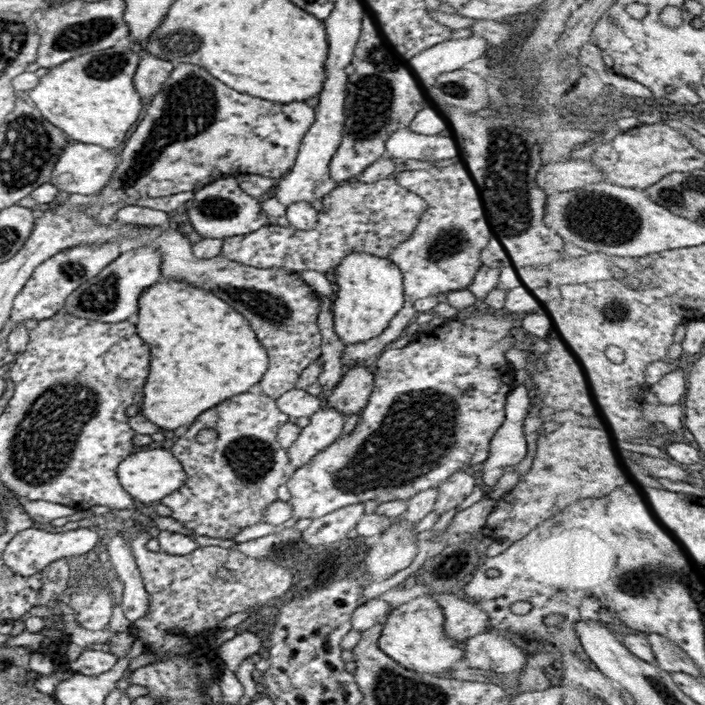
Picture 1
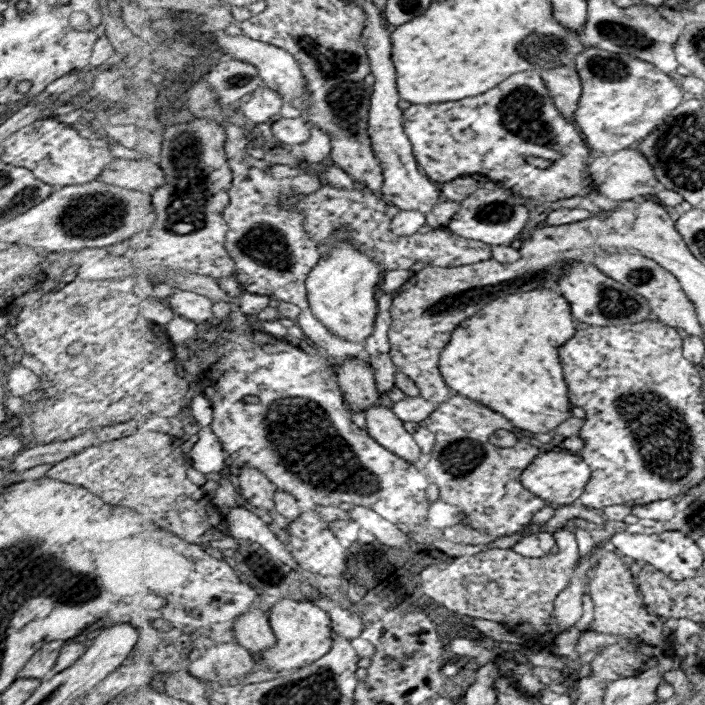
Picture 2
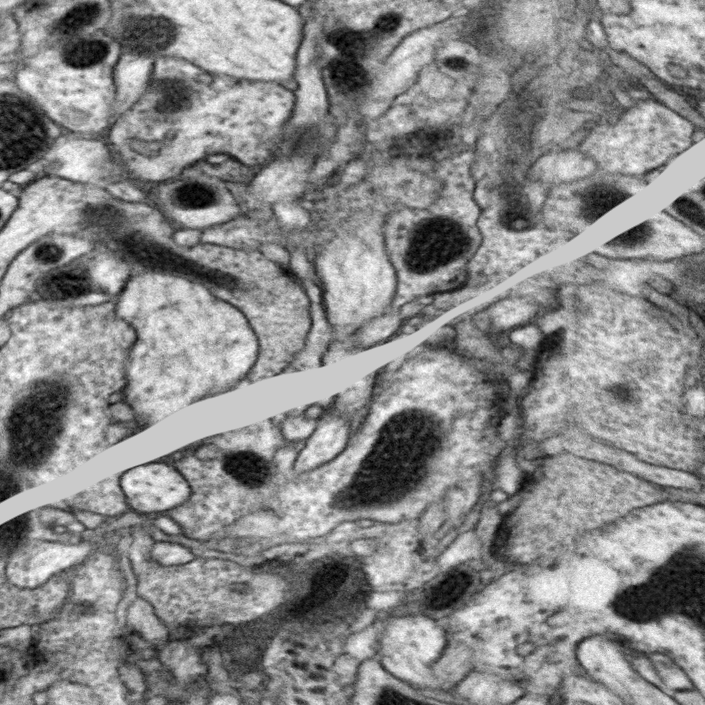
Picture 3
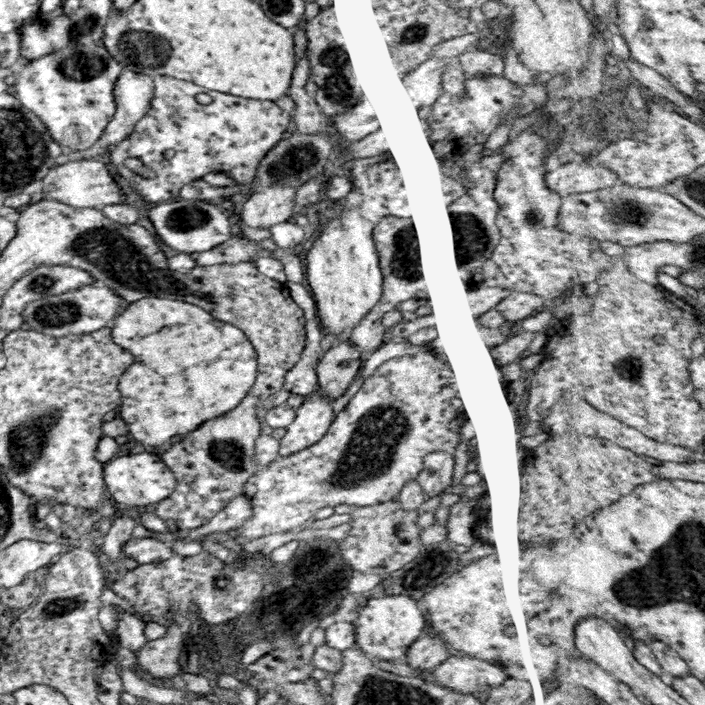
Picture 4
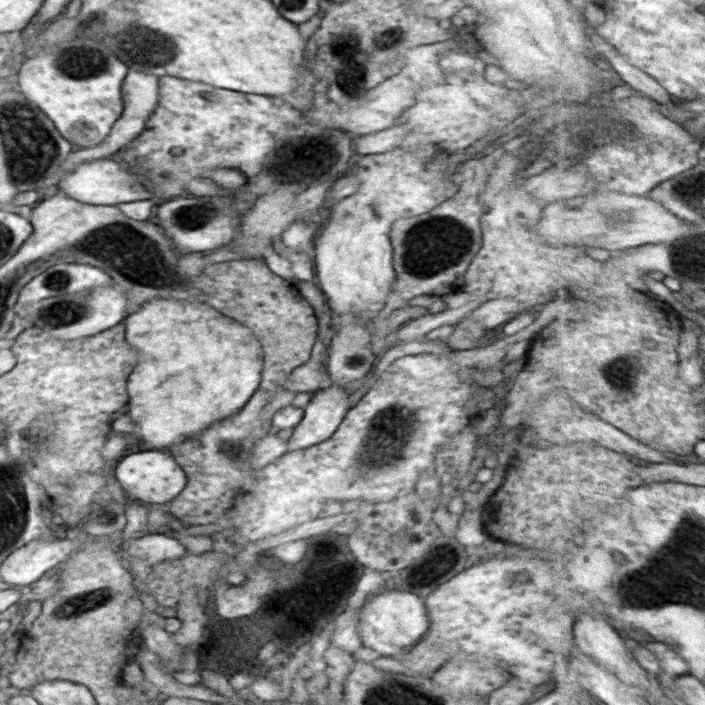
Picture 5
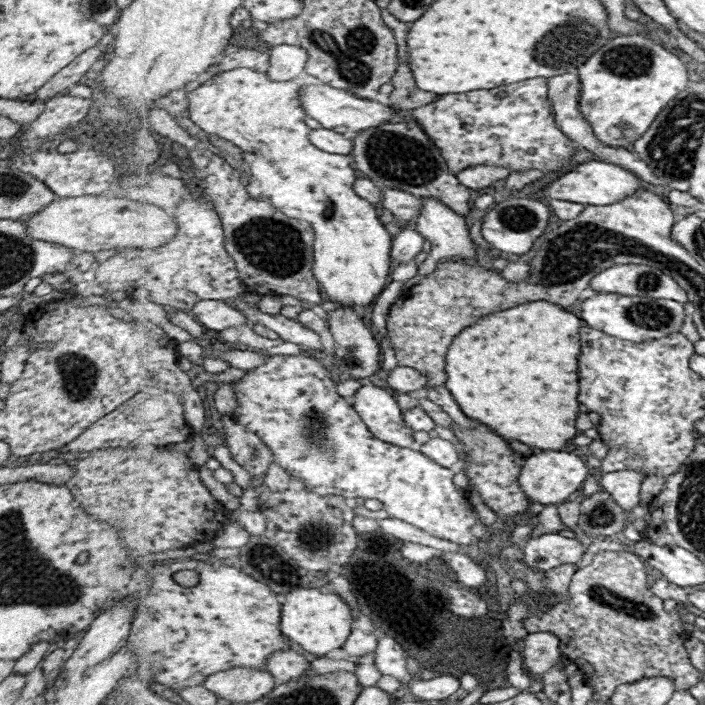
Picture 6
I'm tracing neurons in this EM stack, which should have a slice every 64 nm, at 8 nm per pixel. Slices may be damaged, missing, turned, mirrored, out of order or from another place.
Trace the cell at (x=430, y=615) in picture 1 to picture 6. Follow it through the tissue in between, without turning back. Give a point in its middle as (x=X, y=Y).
(x=319, y=622)

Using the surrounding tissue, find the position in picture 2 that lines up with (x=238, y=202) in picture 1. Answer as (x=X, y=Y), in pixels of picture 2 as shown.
(x=470, y=205)

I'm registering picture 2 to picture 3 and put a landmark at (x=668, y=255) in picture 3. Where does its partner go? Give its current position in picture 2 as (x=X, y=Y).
(x=42, y=244)

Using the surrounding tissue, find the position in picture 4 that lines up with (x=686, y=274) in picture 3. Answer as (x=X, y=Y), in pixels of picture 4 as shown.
(x=696, y=258)

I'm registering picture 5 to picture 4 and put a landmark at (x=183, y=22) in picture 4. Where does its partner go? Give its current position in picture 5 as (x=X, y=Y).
(x=191, y=20)

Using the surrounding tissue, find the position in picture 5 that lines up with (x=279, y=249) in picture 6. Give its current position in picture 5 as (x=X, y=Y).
(x=425, y=249)

